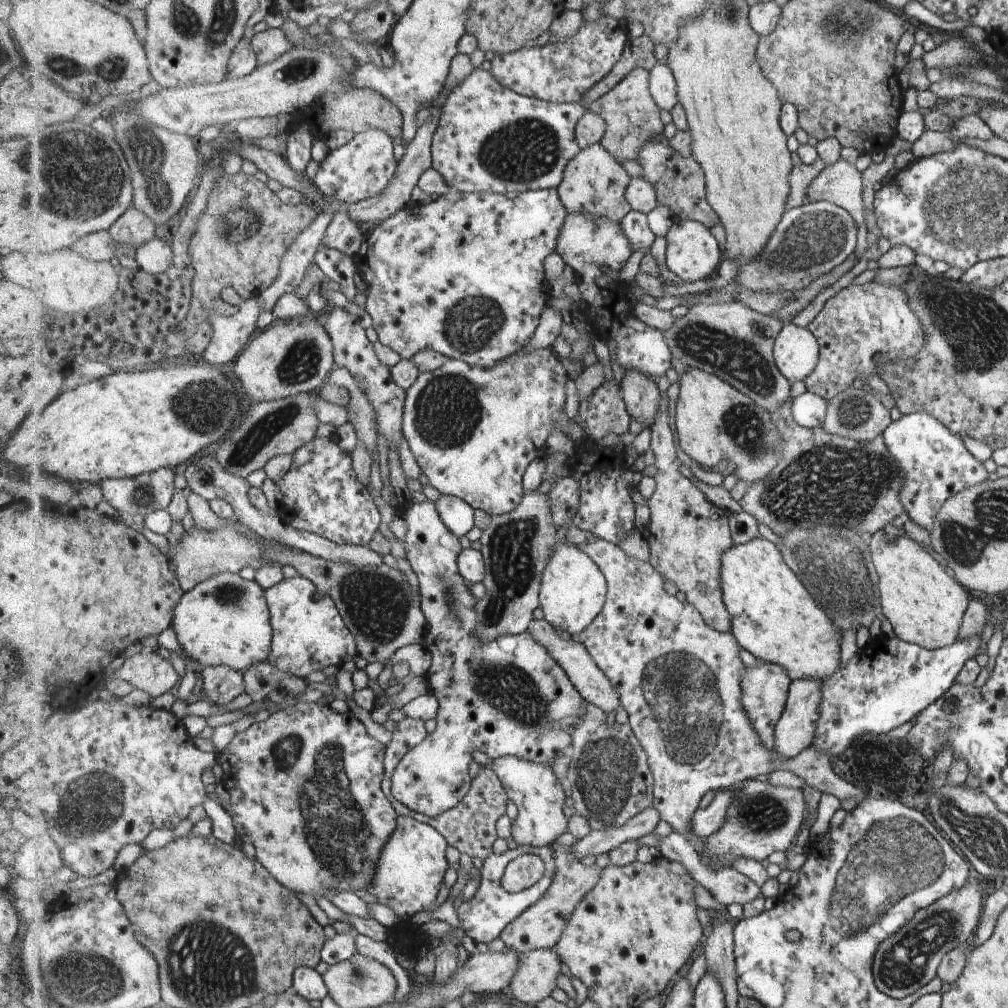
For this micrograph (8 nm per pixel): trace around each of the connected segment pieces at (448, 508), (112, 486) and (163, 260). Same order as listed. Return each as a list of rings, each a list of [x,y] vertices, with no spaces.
[[[441,494],[436,500],[437,510],[441,514],[443,522],[458,537],[465,536],[476,525],[476,509],[469,503],[454,495]]]
[[[161,468],[135,478],[104,480],[101,488],[104,500],[117,512],[140,514],[145,518],[157,510],[168,509],[173,502],[175,472],[171,468]]]
[[[155,236],[153,240],[139,246],[135,259],[139,268],[151,274],[163,274],[174,261],[173,242]]]

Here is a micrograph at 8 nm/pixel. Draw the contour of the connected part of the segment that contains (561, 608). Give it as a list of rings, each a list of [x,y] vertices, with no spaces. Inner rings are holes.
[[[565,538],[557,540],[557,546],[549,556],[547,568],[544,570],[540,588],[540,608],[544,618],[556,629],[561,628],[577,639],[601,614],[607,600],[609,586],[597,562],[587,552],[583,552],[579,545],[563,539]]]

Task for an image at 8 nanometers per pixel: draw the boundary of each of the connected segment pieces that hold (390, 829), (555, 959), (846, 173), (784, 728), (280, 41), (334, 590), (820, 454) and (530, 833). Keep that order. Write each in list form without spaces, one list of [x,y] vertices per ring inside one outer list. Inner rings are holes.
[[[301,702],[286,709],[273,713],[268,719],[253,723],[245,731],[237,733],[233,742],[227,746],[225,752],[215,754],[216,762],[221,765],[224,775],[221,782],[229,792],[230,813],[233,818],[235,832],[241,836],[249,836],[250,842],[255,846],[256,857],[263,863],[263,866],[287,888],[293,892],[301,892],[310,896],[327,897],[327,890],[363,890],[371,886],[375,878],[375,870],[381,858],[381,850],[387,845],[391,834],[395,832],[398,824],[398,812],[395,810],[391,800],[383,792],[382,784],[385,774],[384,758],[386,746],[379,740],[371,738],[365,730],[368,725],[359,722],[351,712],[340,713],[327,705],[315,702]]]
[[[539,949],[519,955],[519,970],[511,982],[511,994],[523,1004],[539,1004],[557,988],[561,956],[557,950]]]
[[[839,159],[832,165],[827,165],[821,174],[811,182],[806,191],[807,201],[823,201],[831,200],[843,207],[847,212],[853,215],[853,219],[857,224],[857,246],[855,246],[854,255],[858,259],[866,250],[866,232],[867,232],[867,222],[865,222],[865,209],[864,205],[864,184],[863,174],[859,172],[859,168],[855,166],[854,163],[847,162],[847,160]]]
[[[801,678],[792,681],[786,711],[775,729],[774,752],[782,755],[782,758],[792,759],[814,744],[821,718],[819,708],[823,702],[823,683],[819,678]]]
[[[282,27],[270,28],[252,37],[253,50],[257,53],[259,66],[275,62],[292,47],[291,40],[287,38]]]
[[[299,549],[292,553],[288,558],[290,566],[312,580],[319,594],[329,595],[335,601],[341,618],[355,636],[357,655],[369,663],[382,663],[401,647],[424,643],[428,622],[421,608],[420,591],[413,590],[403,571],[385,563],[381,566],[336,563]]]
[[[793,398],[771,412],[771,422],[781,434],[779,464],[773,468],[773,478],[769,474],[748,488],[739,503],[743,510],[781,538],[795,528],[807,530],[821,524],[841,524],[853,532],[874,535],[895,516],[903,515],[898,499],[901,470],[889,456],[881,434],[871,442],[857,442],[829,434],[823,427],[807,428],[797,424],[791,406]]]
[[[503,756],[494,759],[492,769],[502,780],[510,800],[517,804],[518,816],[511,822],[511,835],[518,845],[550,847],[561,834],[569,832],[569,818],[565,814],[567,794],[550,764]]]

